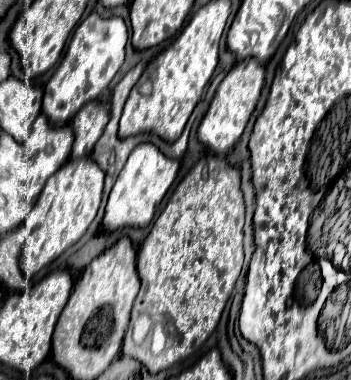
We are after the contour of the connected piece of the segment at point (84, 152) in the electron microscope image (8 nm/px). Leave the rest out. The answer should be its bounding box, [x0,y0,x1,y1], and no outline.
[72,103,108,157]

